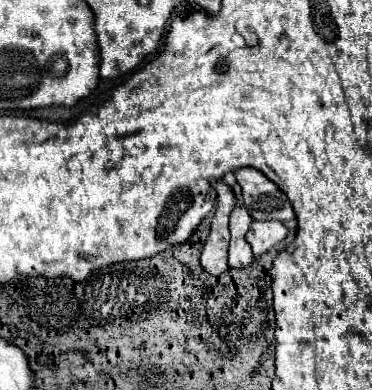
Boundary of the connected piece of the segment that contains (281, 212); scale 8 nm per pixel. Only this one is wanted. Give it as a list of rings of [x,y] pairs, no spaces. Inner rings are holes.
[[[243,167],[235,171],[235,177],[243,189],[243,203],[249,215],[257,221],[283,221],[291,223],[297,219],[287,195],[263,173],[251,167]]]

